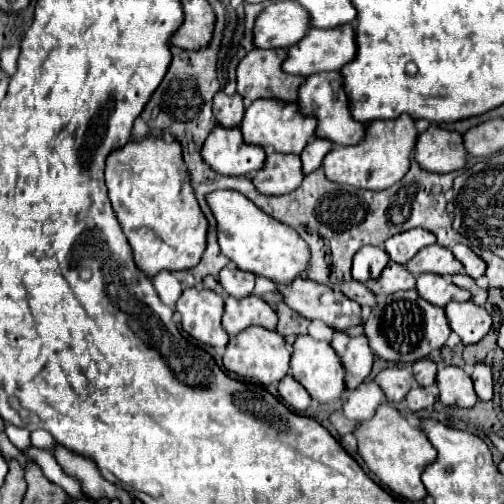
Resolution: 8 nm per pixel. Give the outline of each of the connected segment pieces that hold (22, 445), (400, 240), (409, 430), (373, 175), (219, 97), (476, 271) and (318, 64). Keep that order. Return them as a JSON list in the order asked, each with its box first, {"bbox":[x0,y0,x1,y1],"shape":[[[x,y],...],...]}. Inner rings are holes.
[{"bbox":[5,425,32,453],"shape":[[[7,425],[5,433],[11,443],[22,453],[24,453],[24,450],[27,450],[32,445],[30,440],[30,432],[24,428]]]},{"bbox":[384,228,436,264],"shape":[[[412,228],[412,230],[392,236],[384,244],[384,250],[388,252],[392,262],[406,264],[418,250],[422,250],[424,246],[430,246],[434,242],[436,242],[436,236],[432,236],[432,232],[428,232],[424,228]]]},{"bbox":[354,404,436,502],"shape":[[[382,404],[382,406],[378,406],[376,414],[370,420],[362,422],[354,430],[354,436],[358,440],[358,454],[366,462],[368,470],[392,494],[396,494],[398,498],[410,500],[410,502],[424,500],[424,496],[428,492],[424,490],[424,484],[422,484],[420,476],[422,476],[424,468],[436,460],[436,450],[428,442],[424,432],[420,432],[420,430],[416,430],[416,426],[408,424],[394,406]]]},{"bbox":[324,118,416,190],"shape":[[[412,118],[376,120],[366,126],[366,136],[356,146],[334,146],[324,158],[324,172],[330,182],[348,184],[362,190],[386,190],[410,168],[410,154],[416,144],[416,128]]]},{"bbox":[212,92,244,128],"shape":[[[218,92],[214,96],[212,110],[214,110],[214,116],[220,126],[234,128],[240,124],[242,116],[244,116],[244,100],[238,94],[226,96],[224,92]]]},{"bbox":[452,244,486,280],"shape":[[[456,244],[456,246],[452,248],[452,254],[454,254],[456,260],[460,260],[460,262],[464,264],[464,270],[466,270],[466,274],[468,274],[470,278],[476,280],[476,278],[480,278],[480,276],[484,274],[486,262],[484,262],[480,256],[476,256],[468,246]]]},{"bbox":[282,26,356,76],"shape":[[[338,26],[336,30],[310,30],[298,44],[290,46],[286,50],[286,60],[282,62],[282,70],[286,74],[294,76],[310,76],[316,72],[328,72],[328,70],[340,70],[344,62],[350,62],[356,54],[356,40],[354,40],[354,26]]]}]

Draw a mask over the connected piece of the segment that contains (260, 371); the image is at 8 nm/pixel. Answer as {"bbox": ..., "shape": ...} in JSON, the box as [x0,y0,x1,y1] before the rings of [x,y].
{"bbox":[222,326,290,386],"shape":[[[252,326],[240,332],[238,336],[230,338],[226,352],[222,356],[222,364],[230,374],[234,374],[240,380],[260,382],[262,386],[280,382],[288,374],[288,360],[290,360],[290,352],[286,350],[284,338],[278,332],[270,332],[260,326]]]}

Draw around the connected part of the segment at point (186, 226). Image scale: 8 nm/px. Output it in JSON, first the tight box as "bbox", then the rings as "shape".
{"bbox":[106,140,208,278],"shape":[[[130,140],[124,148],[112,152],[106,160],[106,188],[140,272],[154,278],[162,270],[188,270],[200,262],[206,248],[208,220],[194,198],[176,140]]]}

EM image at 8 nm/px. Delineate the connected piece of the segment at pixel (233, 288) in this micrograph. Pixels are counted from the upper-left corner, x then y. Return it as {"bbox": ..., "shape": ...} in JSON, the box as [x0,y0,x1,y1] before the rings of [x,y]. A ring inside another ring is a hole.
{"bbox":[218,266,256,298],"shape":[[[226,266],[218,274],[218,284],[228,296],[234,296],[234,298],[250,296],[254,290],[254,280],[256,276],[252,272],[244,272],[236,266]]]}

